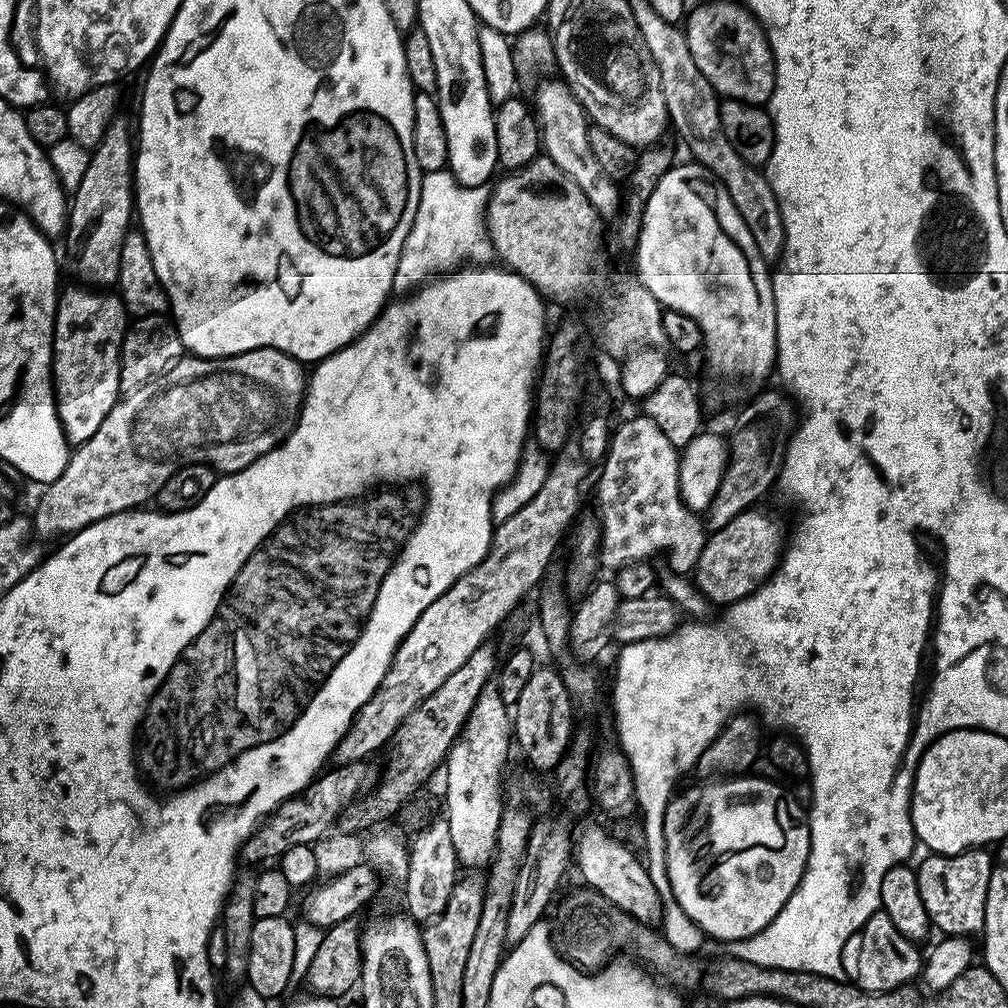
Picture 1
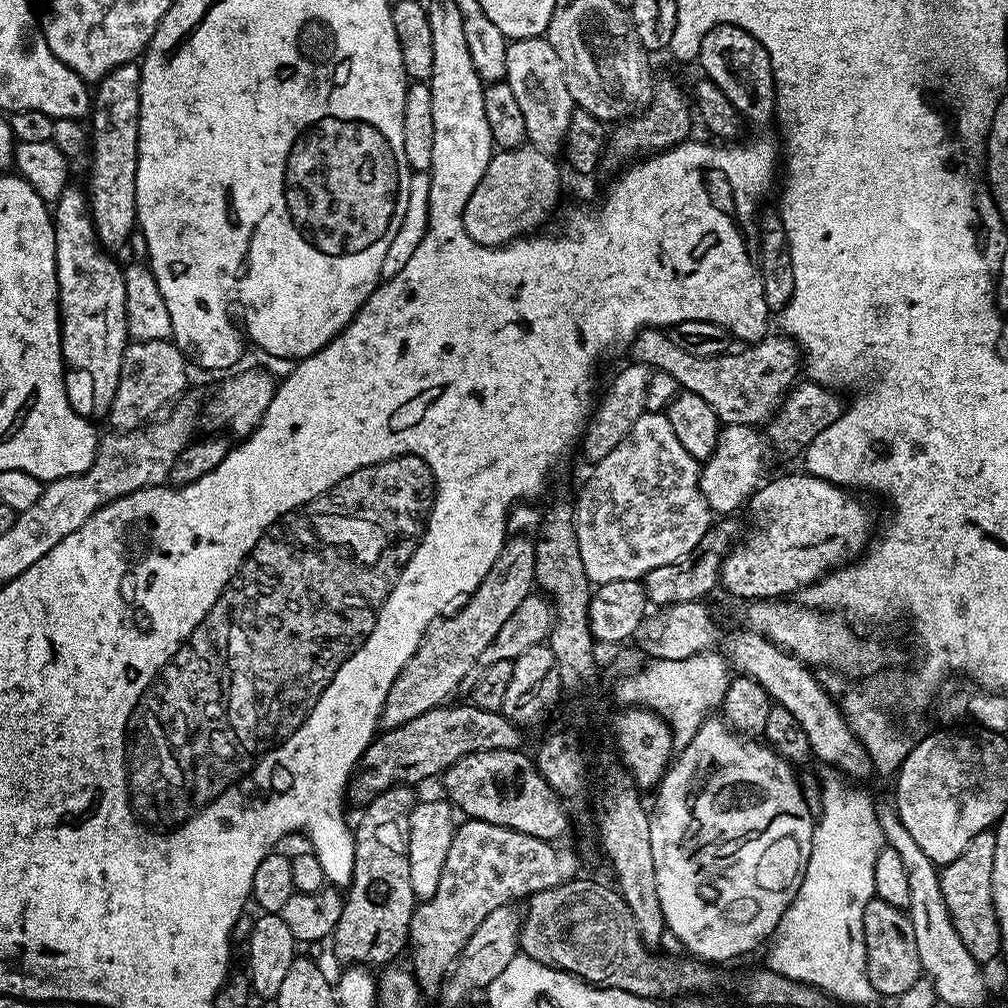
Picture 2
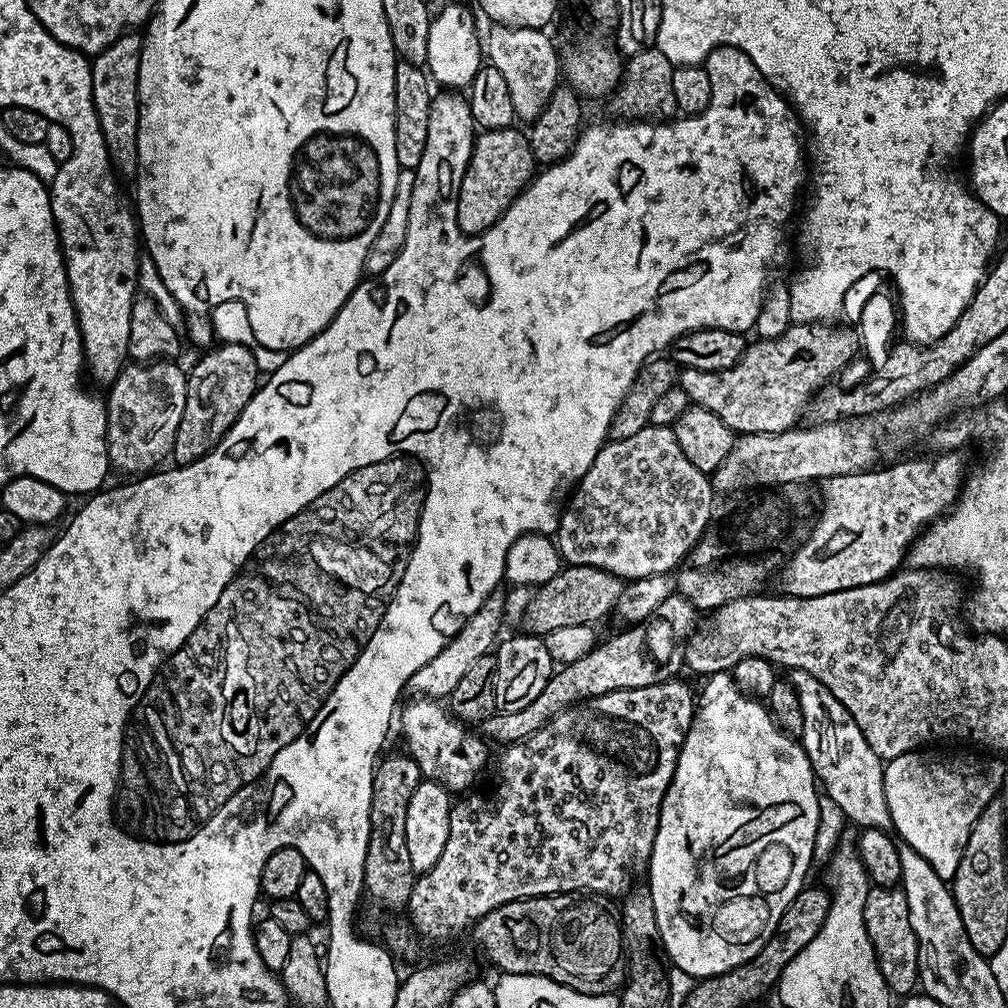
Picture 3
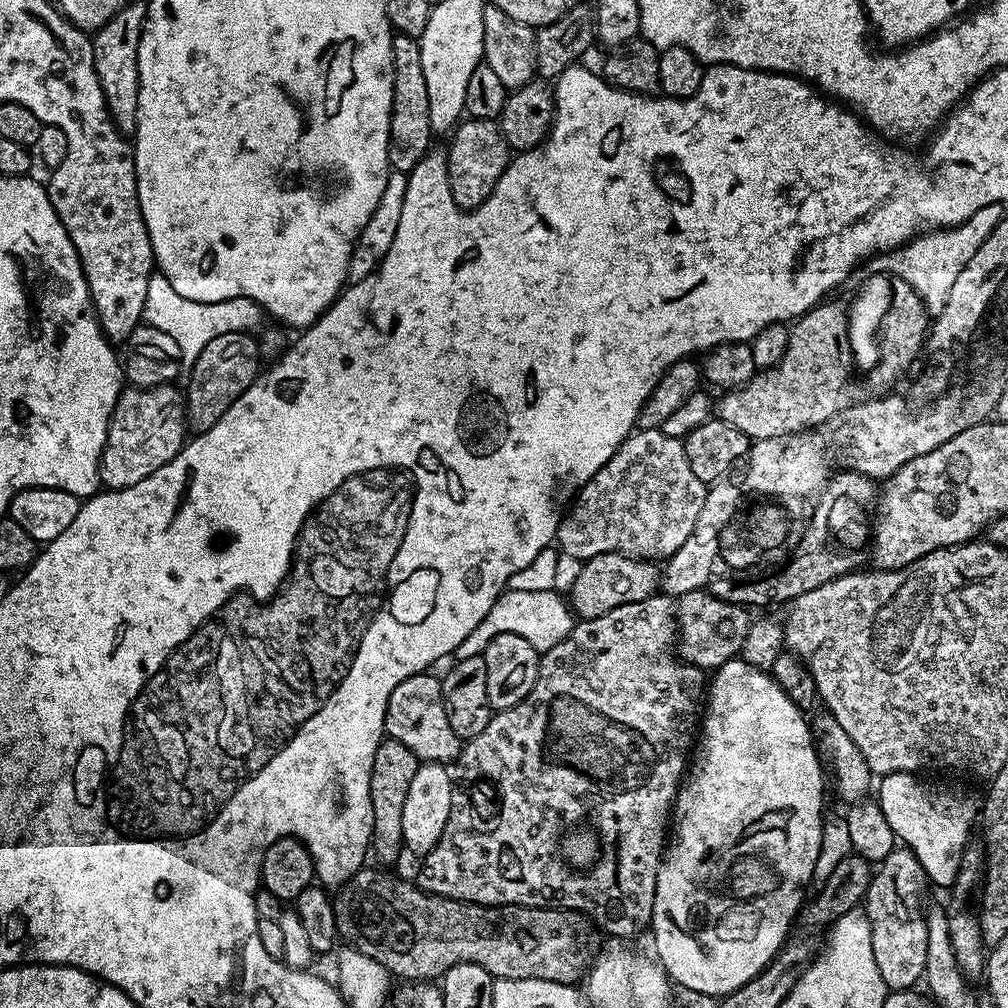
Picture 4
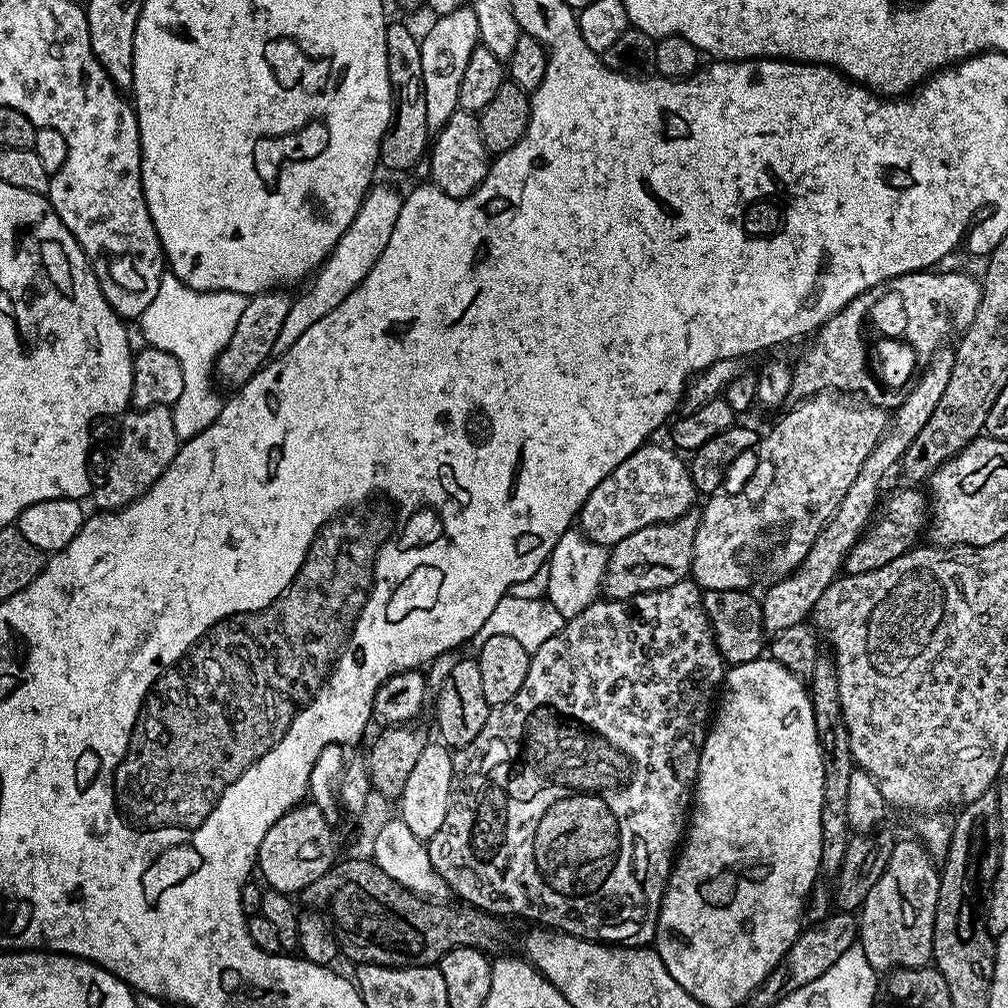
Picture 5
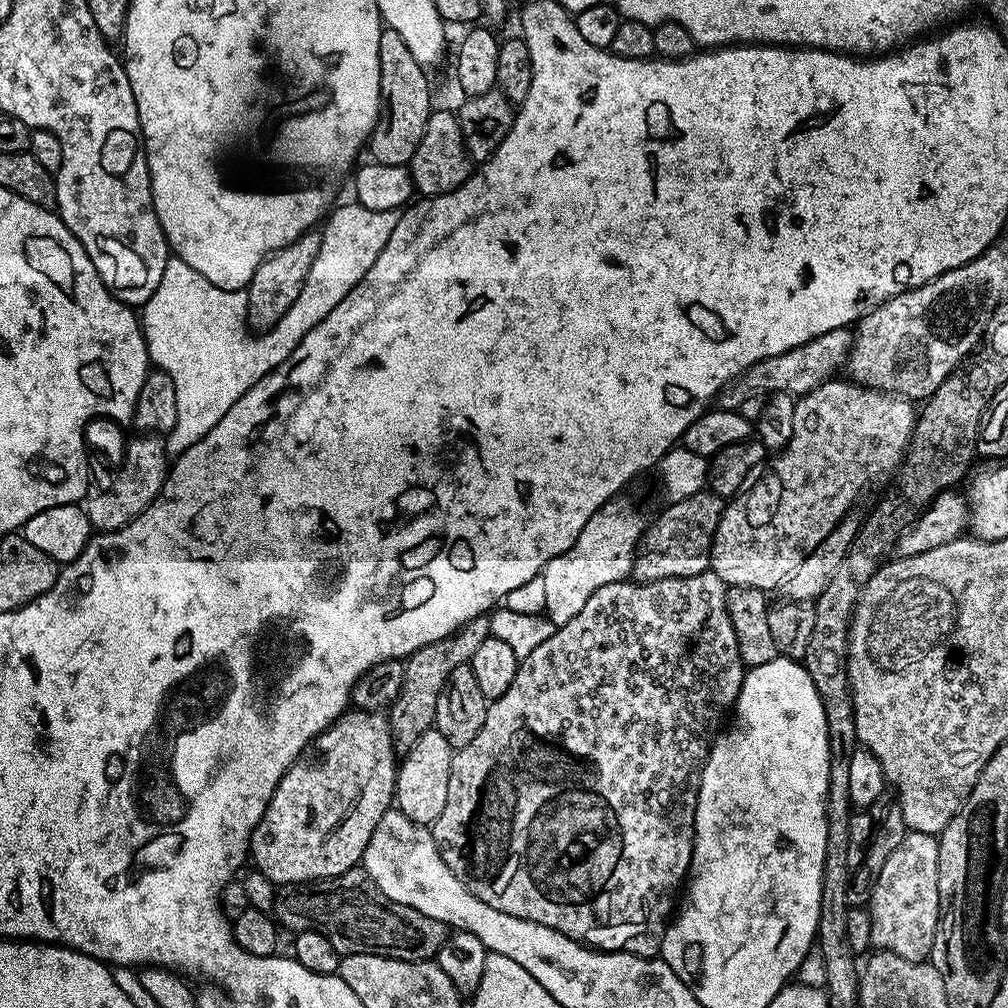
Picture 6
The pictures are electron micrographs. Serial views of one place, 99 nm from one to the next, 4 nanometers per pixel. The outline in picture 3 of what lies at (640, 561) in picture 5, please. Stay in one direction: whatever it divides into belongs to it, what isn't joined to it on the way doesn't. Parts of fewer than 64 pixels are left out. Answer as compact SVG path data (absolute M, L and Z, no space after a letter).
M567 565L552 580L535 589L522 624L529 633L541 638L566 626L595 625L615 611L623 587L623 579L596 567Z

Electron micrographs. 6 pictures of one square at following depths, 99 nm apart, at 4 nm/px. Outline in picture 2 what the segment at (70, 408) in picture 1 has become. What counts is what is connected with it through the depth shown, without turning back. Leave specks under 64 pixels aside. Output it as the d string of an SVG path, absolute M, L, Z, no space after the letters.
M70 186L62 190L62 194L54 202L54 223L56 226L56 281L58 282L58 294L60 295L60 341L62 342L62 354L64 355L64 385L66 394L70 398L70 406L80 416L89 418L107 417L110 406L114 402L114 394L118 390L118 378L122 370L122 354L128 347L128 327L126 326L126 282L124 281L124 268L116 260L111 260L109 253L100 247L100 239L96 237L96 227L92 221L92 212L88 209L88 194L83 187Z

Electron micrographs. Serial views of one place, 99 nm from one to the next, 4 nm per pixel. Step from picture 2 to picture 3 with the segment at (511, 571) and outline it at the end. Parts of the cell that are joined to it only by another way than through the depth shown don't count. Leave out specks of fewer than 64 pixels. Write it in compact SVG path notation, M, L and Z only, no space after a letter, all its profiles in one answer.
M496 590L485 599L481 608L478 608L473 616L461 624L452 639L445 643L444 647L428 657L425 664L412 672L412 677L406 681L407 691L420 698L427 698L437 702L443 701L458 686L458 681L466 675L466 670L478 662L478 658L489 655L501 635L500 622L505 619L503 591Z

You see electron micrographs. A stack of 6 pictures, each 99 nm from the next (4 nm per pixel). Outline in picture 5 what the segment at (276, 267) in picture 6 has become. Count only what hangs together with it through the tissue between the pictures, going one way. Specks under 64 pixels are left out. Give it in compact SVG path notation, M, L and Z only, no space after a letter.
M287 291L258 292L241 307L238 326L234 326L234 334L230 334L230 342L226 342L220 357L216 359L214 376L219 383L221 380L222 383L233 386L245 384L277 351L278 334L282 334L282 322L286 322L293 302L293 297L287 296L284 292Z

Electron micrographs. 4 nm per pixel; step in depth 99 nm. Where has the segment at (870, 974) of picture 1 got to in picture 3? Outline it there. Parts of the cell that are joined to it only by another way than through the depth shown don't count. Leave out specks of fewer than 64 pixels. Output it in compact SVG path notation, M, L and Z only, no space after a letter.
M899 886L869 887L864 911L864 925L876 955L878 970L886 986L900 998L915 993L920 978L918 942L914 938L914 926L910 926L910 910L906 906L906 894L903 888Z

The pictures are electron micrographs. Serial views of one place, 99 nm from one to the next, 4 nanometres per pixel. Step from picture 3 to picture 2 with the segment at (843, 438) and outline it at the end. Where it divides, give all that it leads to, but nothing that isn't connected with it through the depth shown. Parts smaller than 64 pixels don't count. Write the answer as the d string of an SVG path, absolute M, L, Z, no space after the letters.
M725 424L717 434L714 454L710 454L710 458L703 461L699 480L701 492L705 496L705 500L709 504L709 510L713 514L732 514L732 511L740 503L741 507L751 497L752 493L760 487L762 483L760 475L764 472L764 448L766 452L766 444L761 433L759 436L756 432L759 431L751 424Z

